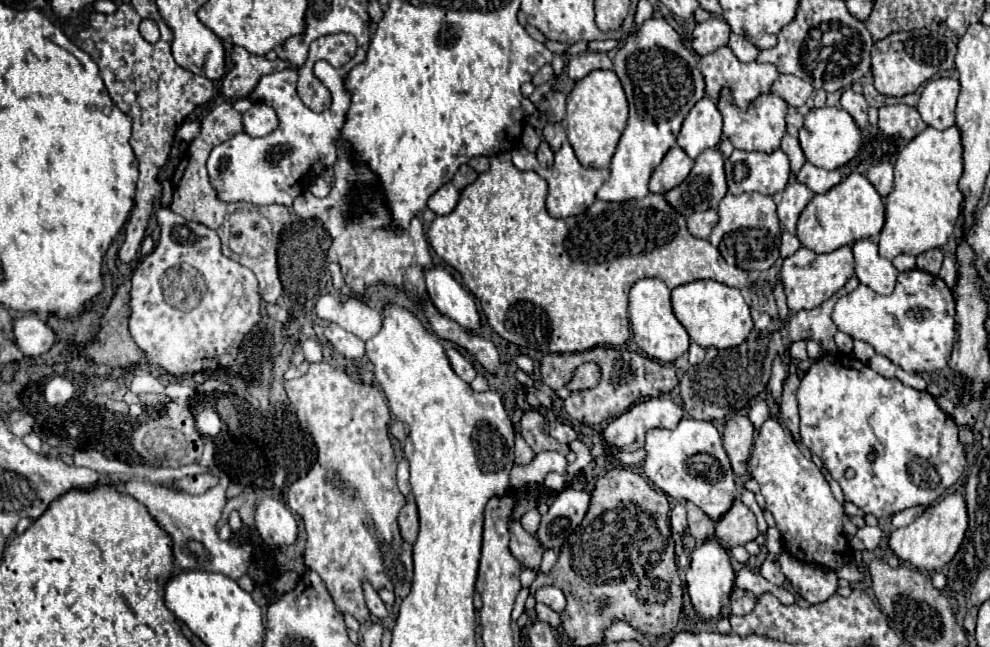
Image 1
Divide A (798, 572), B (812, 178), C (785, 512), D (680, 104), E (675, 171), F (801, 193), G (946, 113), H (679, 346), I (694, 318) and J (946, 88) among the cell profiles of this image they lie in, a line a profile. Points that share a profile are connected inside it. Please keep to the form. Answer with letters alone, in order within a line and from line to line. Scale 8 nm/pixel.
A
B
C
D
E
F
G J
H
I

